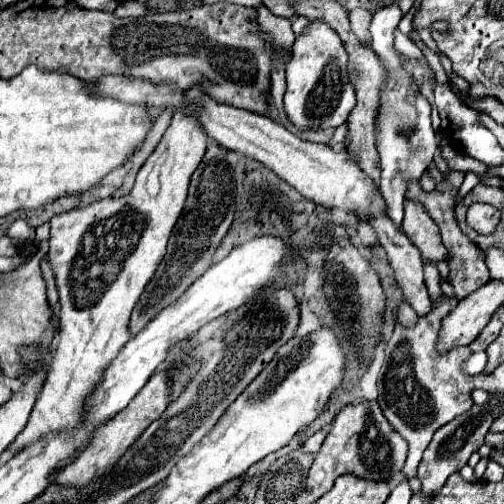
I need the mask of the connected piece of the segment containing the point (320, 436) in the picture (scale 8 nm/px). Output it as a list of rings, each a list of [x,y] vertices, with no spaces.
[[[319,430],[319,432],[315,432],[311,438],[305,440],[305,444],[303,444],[303,452],[307,452],[307,454],[317,454],[319,448],[321,448],[321,444],[323,444],[323,440],[325,440],[325,436],[327,436],[327,430]]]

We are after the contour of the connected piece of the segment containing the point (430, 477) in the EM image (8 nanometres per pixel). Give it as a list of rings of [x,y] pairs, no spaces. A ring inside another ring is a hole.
[[[491,396],[491,402],[487,406],[473,406],[469,412],[465,412],[463,416],[457,416],[455,420],[451,420],[449,424],[445,424],[443,428],[439,428],[435,432],[431,444],[423,452],[423,458],[421,458],[421,464],[419,464],[419,470],[417,470],[417,478],[421,482],[421,492],[425,496],[437,494],[443,488],[443,484],[447,482],[447,478],[453,472],[459,472],[467,464],[469,456],[479,450],[479,446],[485,440],[485,434],[489,432],[489,426],[495,420],[493,410],[501,404],[503,402],[497,400],[497,396]]]

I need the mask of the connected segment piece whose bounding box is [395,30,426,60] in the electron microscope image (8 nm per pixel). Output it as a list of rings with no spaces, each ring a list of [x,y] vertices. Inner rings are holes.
[[[395,30],[395,48],[409,58],[426,60],[422,51],[401,30]]]

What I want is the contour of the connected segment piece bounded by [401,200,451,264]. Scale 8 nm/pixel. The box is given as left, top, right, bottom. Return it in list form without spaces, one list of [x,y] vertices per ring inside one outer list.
[[[405,200],[405,218],[401,222],[405,234],[409,240],[417,246],[417,250],[423,256],[425,264],[437,264],[437,262],[449,262],[451,254],[445,248],[441,240],[441,232],[433,218],[425,212],[425,208],[417,202]]]

